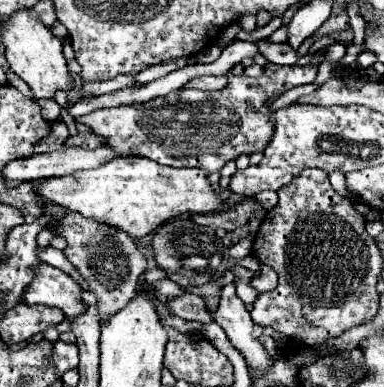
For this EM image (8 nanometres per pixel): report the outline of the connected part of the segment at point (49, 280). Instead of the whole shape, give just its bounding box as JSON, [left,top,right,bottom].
[23,263,87,319]

